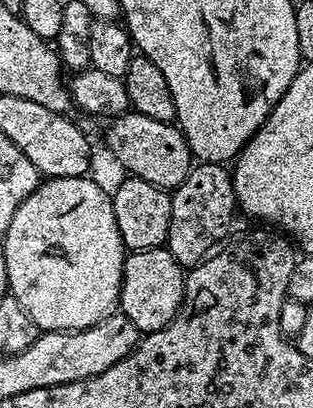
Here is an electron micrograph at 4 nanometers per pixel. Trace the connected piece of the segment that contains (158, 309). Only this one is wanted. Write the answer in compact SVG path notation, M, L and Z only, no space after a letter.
M165 248L135 250L127 253L122 269L122 297L120 312L136 324L142 334L151 334L164 328L178 315L182 306L184 267Z

